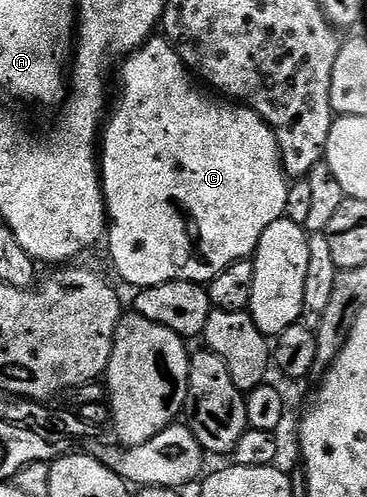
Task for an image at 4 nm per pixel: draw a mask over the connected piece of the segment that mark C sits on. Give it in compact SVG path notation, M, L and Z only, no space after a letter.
M152 37L151 41L146 42L140 50L136 50L124 62L127 63L119 74L119 82L123 87L119 90L119 99L116 102L114 99L113 109L102 127L101 149L98 151L99 173L103 182L103 201L107 203L109 223L105 235L105 246L111 249L111 262L115 265L116 272L129 285L135 286L134 288L160 286L166 282L198 282L200 284L212 282L218 274L225 272L225 268L229 268L229 264L250 259L255 253L265 228L269 228L269 224L273 224L285 215L289 179L283 172L283 158L279 154L275 132L261 116L257 116L257 112L253 112L249 107L220 100L208 93L206 89L200 88L191 71L187 69L181 56L177 56L177 52L166 37Z

